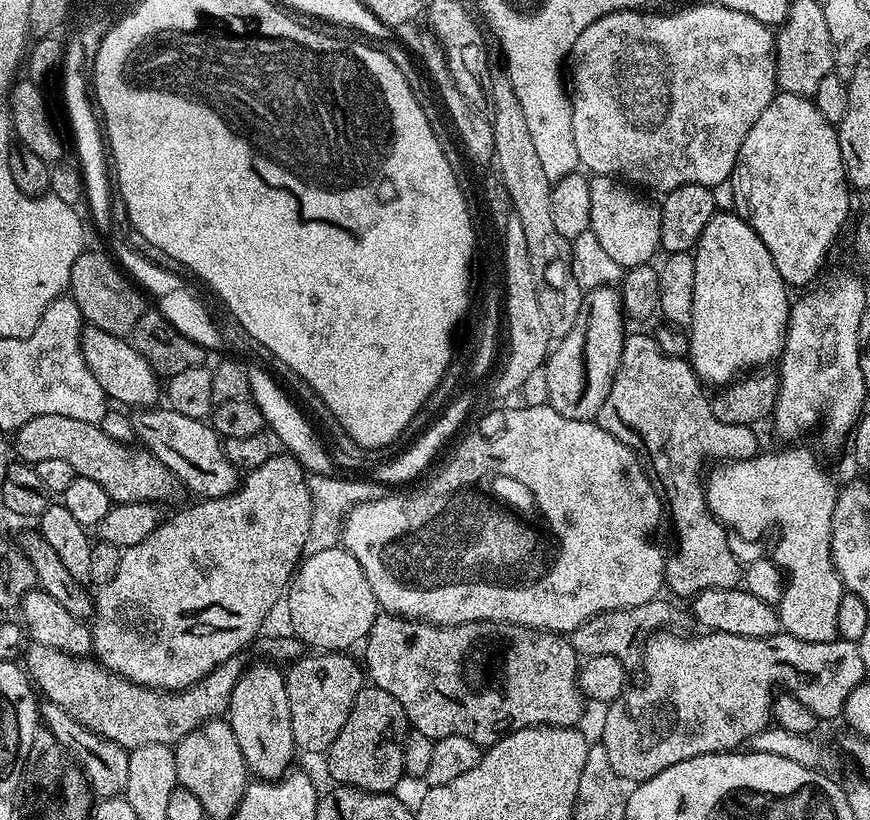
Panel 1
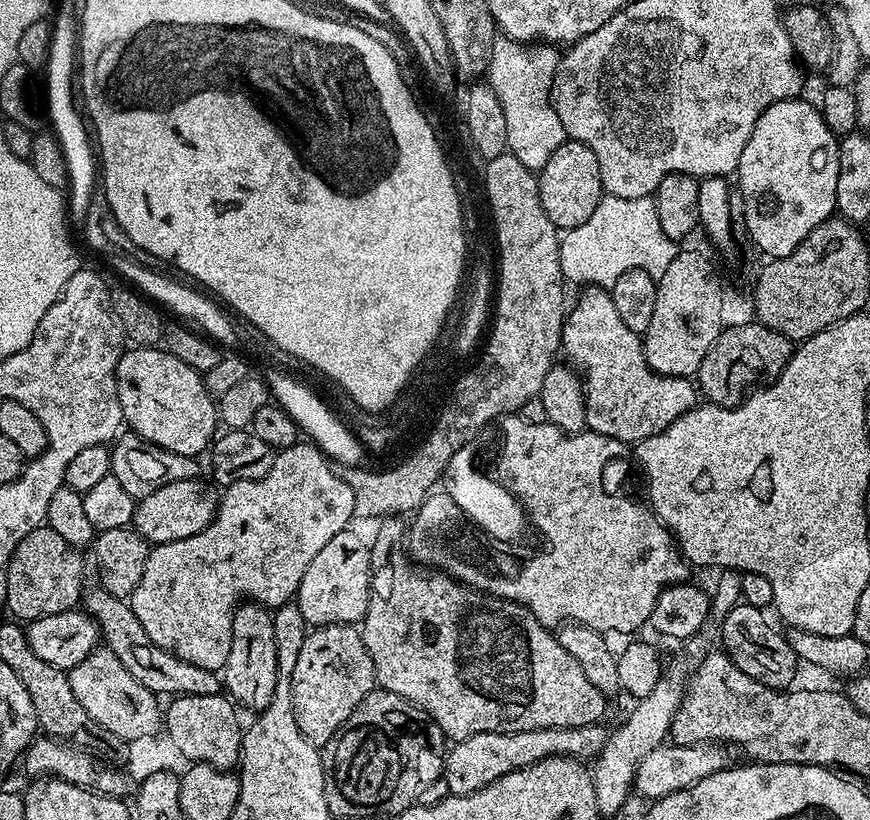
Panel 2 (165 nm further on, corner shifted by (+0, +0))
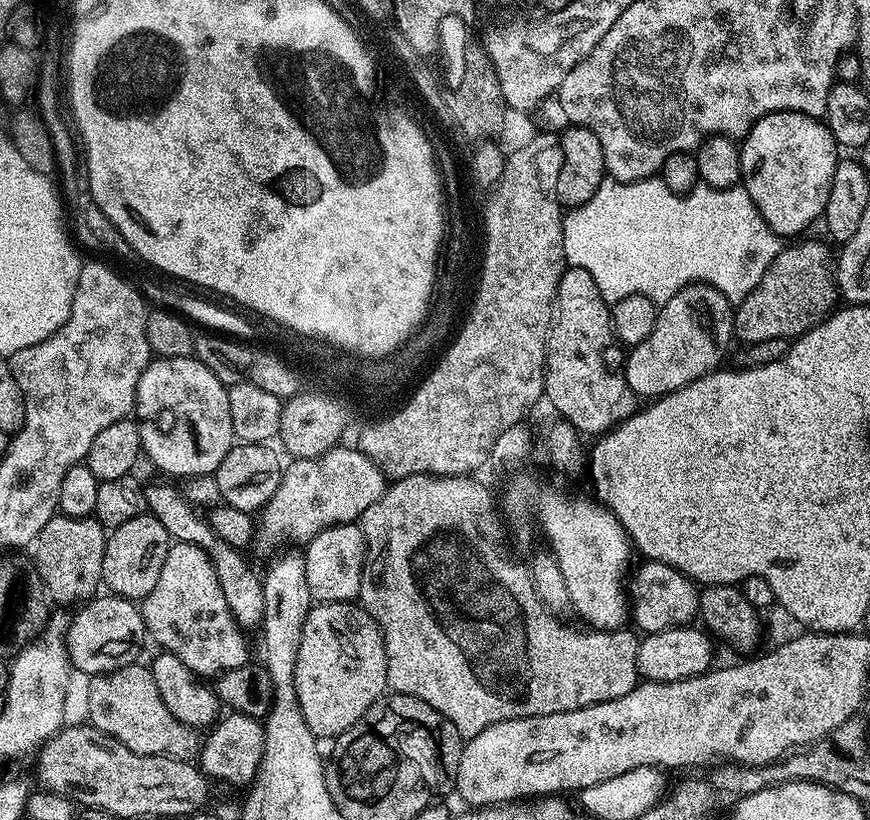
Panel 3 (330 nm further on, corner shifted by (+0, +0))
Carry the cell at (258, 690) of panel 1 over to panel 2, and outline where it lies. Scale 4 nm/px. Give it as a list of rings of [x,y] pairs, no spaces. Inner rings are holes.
[[[255,603],[239,605],[232,619],[230,654],[222,669],[222,688],[237,705],[245,704],[258,714],[270,702],[278,678],[278,650],[274,642],[273,613]]]

